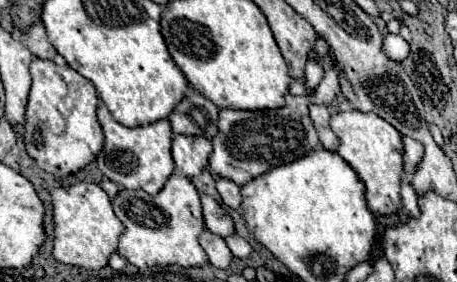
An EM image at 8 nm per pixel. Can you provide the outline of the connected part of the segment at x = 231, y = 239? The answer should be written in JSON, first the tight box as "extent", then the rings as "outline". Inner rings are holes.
{"extent":[225,234,253,260],"outline":[[[233,234],[233,236],[227,236],[225,240],[227,240],[227,246],[229,246],[229,250],[233,252],[233,256],[235,256],[235,258],[241,258],[241,260],[249,258],[249,254],[251,254],[251,250],[253,250],[253,248],[249,246],[249,242],[247,242],[245,238],[241,238],[241,236]]]}

